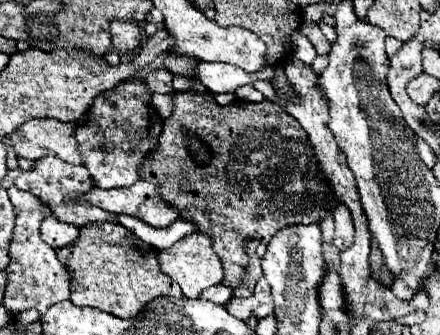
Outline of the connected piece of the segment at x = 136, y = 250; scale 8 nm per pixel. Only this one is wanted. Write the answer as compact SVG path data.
M120 224L80 228L76 244L58 248L58 258L70 272L70 300L76 306L92 306L118 318L134 318L144 304L158 296L182 296L180 286L160 272L154 248L140 242L128 228Z

